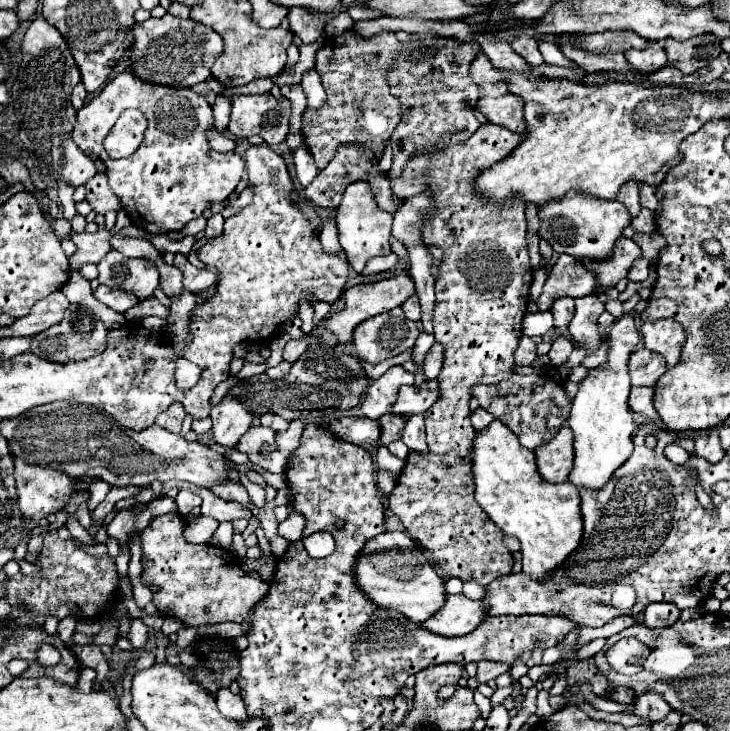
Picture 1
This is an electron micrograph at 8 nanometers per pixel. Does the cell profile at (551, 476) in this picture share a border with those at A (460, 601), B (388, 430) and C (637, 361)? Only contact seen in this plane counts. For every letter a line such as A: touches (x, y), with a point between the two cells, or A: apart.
A: apart
B: apart
C: apart

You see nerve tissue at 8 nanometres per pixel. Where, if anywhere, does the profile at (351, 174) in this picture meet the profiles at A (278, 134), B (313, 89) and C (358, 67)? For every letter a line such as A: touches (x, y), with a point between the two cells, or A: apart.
A: apart
B: apart
C: touches (350, 142)

